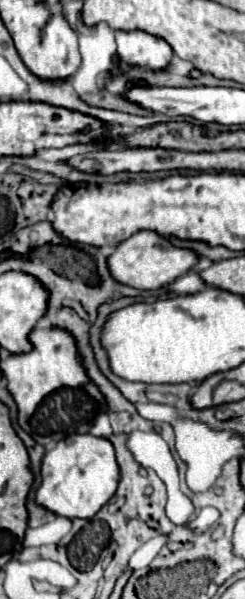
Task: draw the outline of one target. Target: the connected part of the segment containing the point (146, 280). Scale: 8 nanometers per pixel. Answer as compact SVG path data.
M144 230L130 236L122 244L118 244L118 248L108 258L108 268L110 268L110 274L126 286L140 288L140 290L160 290L172 284L182 274L186 274L198 262L200 262L200 256L194 250L172 246L170 240L160 238L158 232Z

